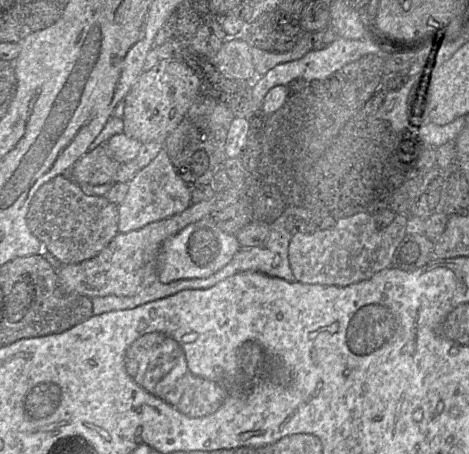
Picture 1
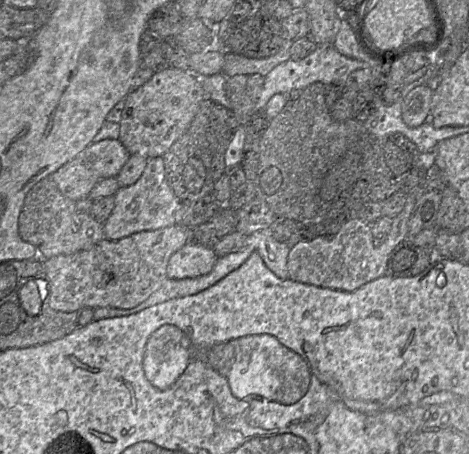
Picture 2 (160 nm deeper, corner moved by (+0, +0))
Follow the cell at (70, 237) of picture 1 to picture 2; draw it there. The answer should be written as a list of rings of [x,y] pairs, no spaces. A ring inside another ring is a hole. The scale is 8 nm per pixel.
[[[49,178],[40,180],[27,193],[18,219],[18,231],[22,240],[35,246],[36,259],[38,255],[43,259],[50,259],[58,255],[74,254],[90,249],[105,238],[103,224],[89,213],[79,211],[76,202],[62,195],[56,184]]]

